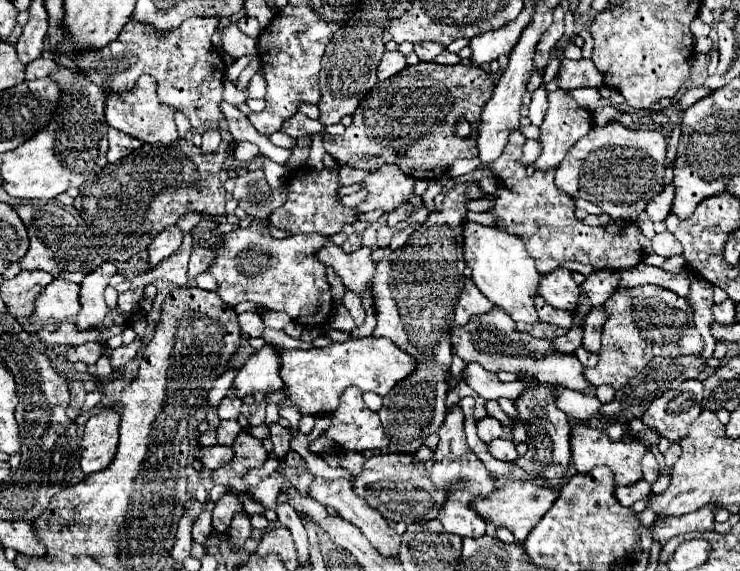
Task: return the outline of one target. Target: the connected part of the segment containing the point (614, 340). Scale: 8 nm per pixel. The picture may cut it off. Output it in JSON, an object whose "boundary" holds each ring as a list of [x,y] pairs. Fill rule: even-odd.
{"boundary":[[[659,285],[617,289],[603,307],[605,325],[599,363],[593,369],[585,369],[585,379],[593,387],[611,385],[613,389],[621,389],[629,379],[641,373],[653,357],[683,357],[703,351],[703,337],[693,323],[693,309],[685,299],[673,295],[673,291]]]}

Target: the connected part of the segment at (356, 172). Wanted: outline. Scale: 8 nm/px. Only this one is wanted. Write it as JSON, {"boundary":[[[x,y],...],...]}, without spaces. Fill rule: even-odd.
{"boundary":[[[337,165],[337,175],[339,175],[339,183],[341,185],[353,185],[363,181],[367,175],[371,175],[371,171],[367,169],[355,169],[355,167],[345,167],[345,165]]]}

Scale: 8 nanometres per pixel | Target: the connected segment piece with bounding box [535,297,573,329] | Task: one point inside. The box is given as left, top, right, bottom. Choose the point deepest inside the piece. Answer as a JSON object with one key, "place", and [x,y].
{"place":[548,314]}

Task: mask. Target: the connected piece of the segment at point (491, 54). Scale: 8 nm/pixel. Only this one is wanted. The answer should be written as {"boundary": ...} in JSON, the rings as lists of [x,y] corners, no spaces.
{"boundary":[[[525,5],[515,21],[507,23],[505,27],[501,27],[497,31],[487,31],[483,35],[473,37],[469,41],[471,63],[475,67],[483,67],[483,65],[493,63],[499,55],[507,55],[513,49],[513,45],[517,43],[525,25],[531,21],[531,15],[533,15],[533,5]]]}

